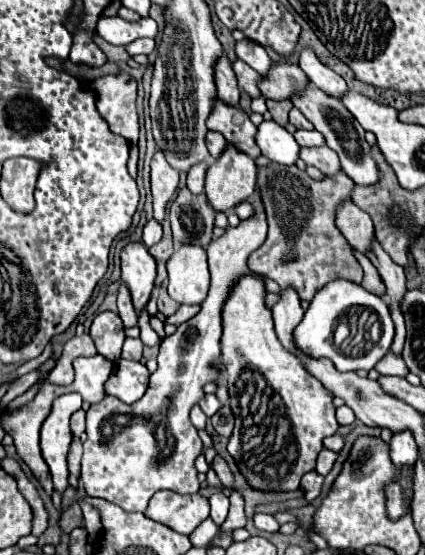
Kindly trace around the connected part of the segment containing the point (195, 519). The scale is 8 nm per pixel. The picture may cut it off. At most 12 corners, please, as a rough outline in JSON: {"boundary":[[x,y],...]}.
{"boundary":[[158,491],[144,515],[190,535],[210,515],[200,493]]}

